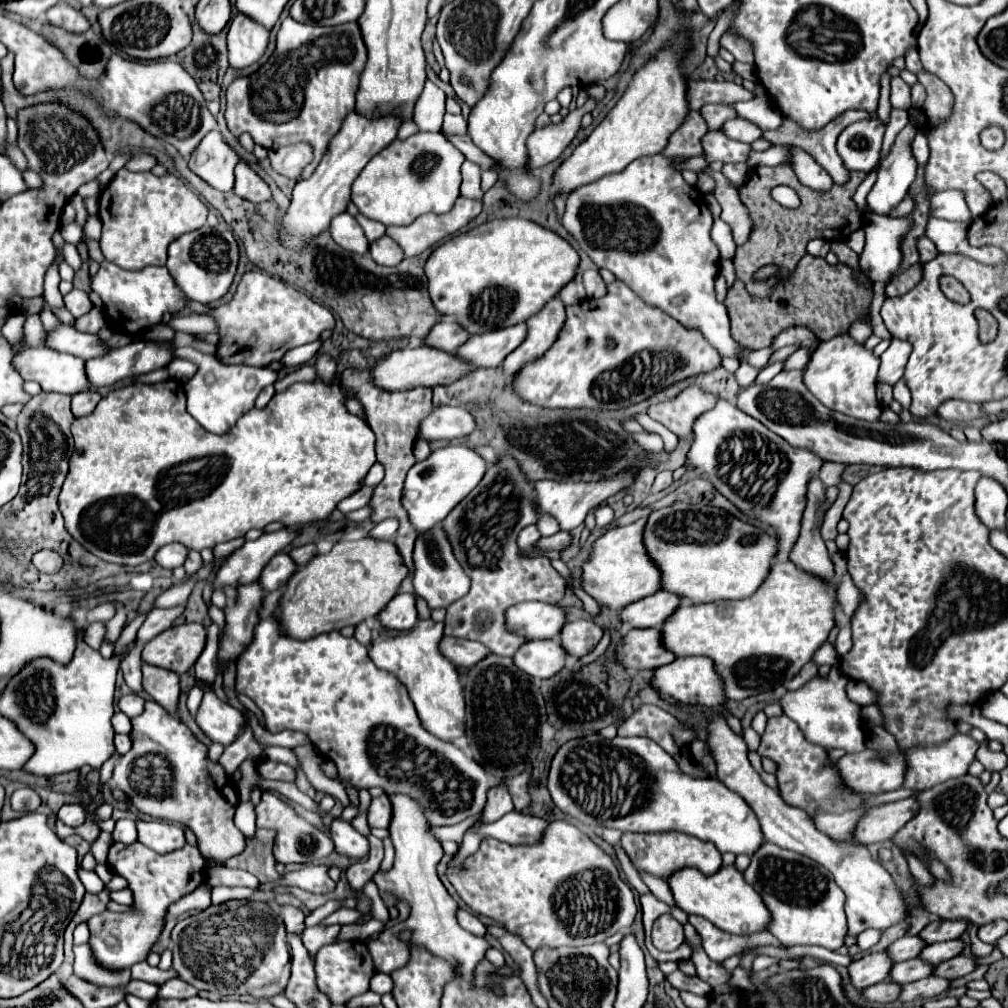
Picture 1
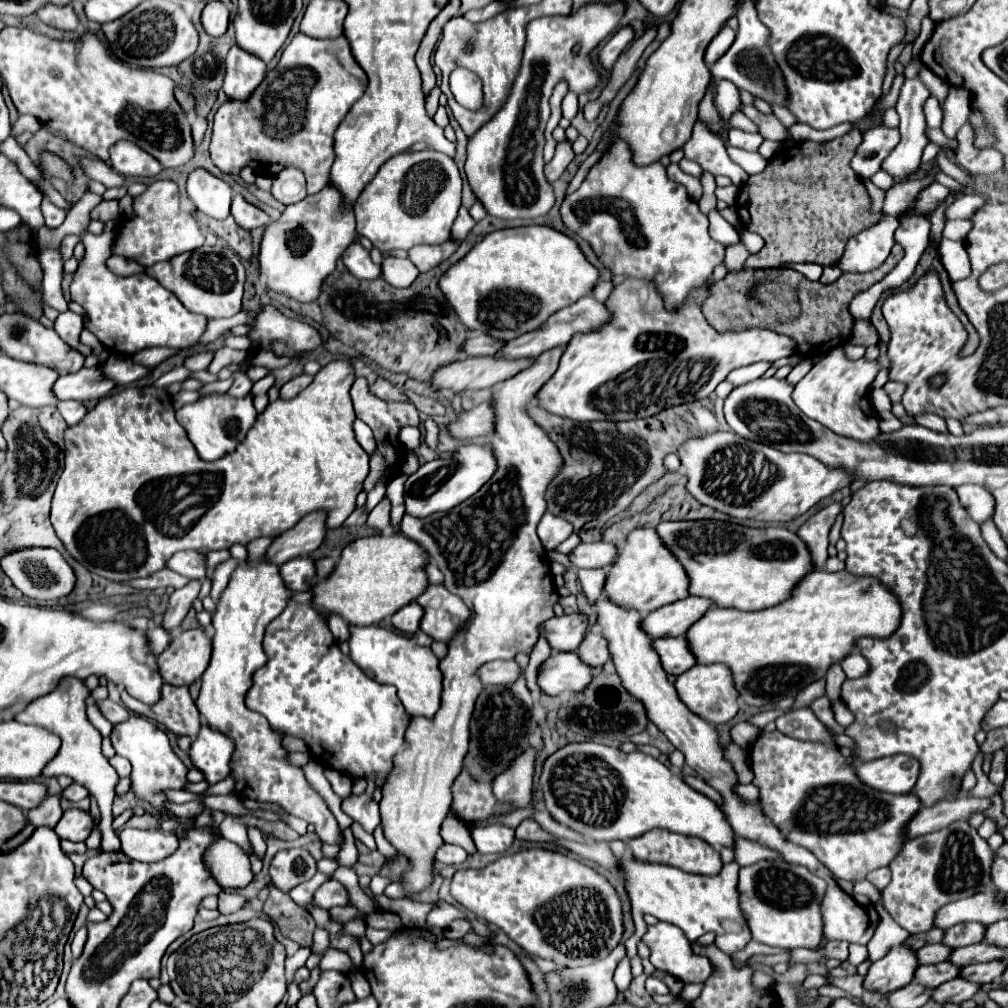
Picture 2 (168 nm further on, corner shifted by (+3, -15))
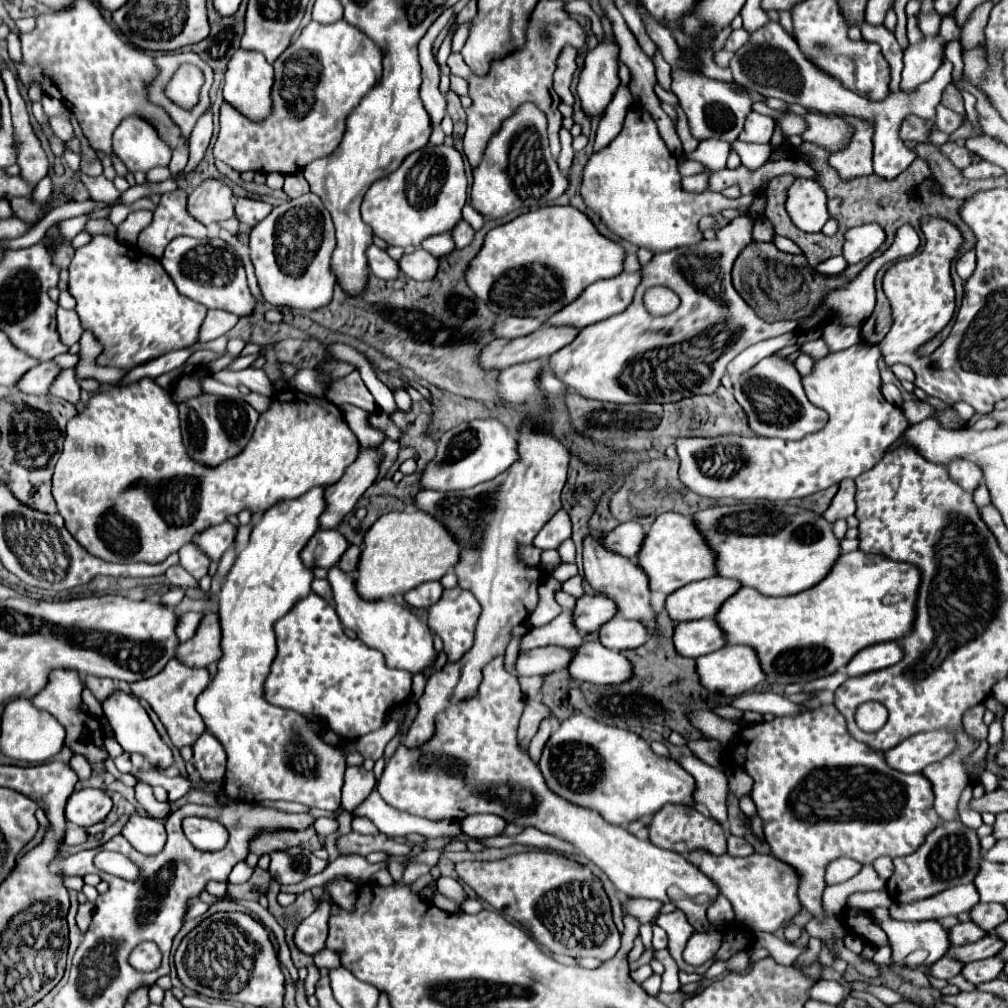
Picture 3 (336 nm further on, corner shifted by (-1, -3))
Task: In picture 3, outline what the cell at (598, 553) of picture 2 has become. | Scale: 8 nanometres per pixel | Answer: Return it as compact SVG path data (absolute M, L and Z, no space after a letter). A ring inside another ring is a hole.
M625 522L615 530L607 532L603 542L607 544L607 548L611 548L613 552L625 558L637 558L639 548L643 544L643 536L645 536L645 530L639 522Z

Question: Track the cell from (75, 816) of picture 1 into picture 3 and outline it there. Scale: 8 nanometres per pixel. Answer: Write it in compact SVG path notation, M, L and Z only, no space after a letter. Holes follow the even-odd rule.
M83 788L71 794L65 808L65 816L69 822L87 828L97 822L103 822L111 812L111 808L113 808L113 800L105 794L105 790Z

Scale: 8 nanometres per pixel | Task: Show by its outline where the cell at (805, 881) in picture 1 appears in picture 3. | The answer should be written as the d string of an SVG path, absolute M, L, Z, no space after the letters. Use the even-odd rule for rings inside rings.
M691 852L687 860L697 864L701 872L715 882L719 892L731 902L735 920L753 932L775 932L789 924L801 908L797 898L797 872L775 856L751 854L735 858L731 854L715 856L711 852Z

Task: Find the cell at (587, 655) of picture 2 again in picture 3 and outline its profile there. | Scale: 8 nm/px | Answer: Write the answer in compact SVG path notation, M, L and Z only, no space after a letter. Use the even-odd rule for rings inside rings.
M615 616L599 630L599 640L603 646L611 650L627 650L643 646L649 638L647 628L639 624L637 620L627 620L621 616Z

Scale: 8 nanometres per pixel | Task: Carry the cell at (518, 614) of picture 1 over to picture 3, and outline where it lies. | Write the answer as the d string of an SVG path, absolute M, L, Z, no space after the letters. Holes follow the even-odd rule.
M603 594L581 596L573 610L575 626L581 630L581 634L597 632L603 624L607 624L611 618L615 618L615 614L617 614L615 600L611 600L609 596L603 596Z

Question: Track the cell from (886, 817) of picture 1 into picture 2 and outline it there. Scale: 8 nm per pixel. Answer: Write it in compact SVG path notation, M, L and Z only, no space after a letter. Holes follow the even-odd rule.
M959 798L943 800L931 808L921 808L905 826L905 838L923 836L939 828L949 826L955 820L967 820L971 812L983 812L989 806L989 798Z

